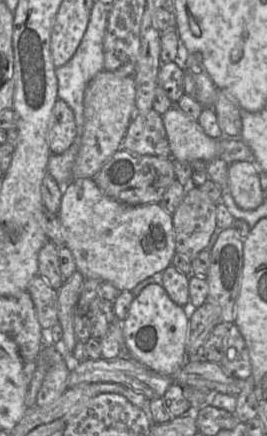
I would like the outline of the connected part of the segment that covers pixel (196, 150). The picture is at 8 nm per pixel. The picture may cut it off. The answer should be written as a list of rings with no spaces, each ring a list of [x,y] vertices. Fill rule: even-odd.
[[[177,105],[161,116],[173,160],[190,163],[218,157],[218,139],[208,136],[198,121],[183,113]]]

